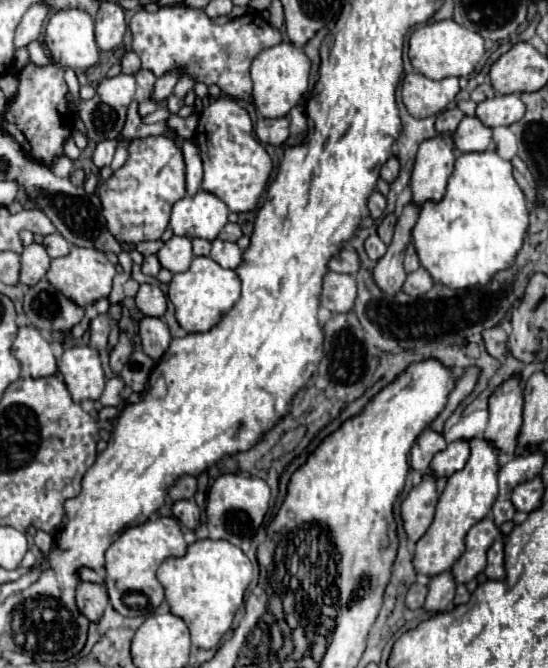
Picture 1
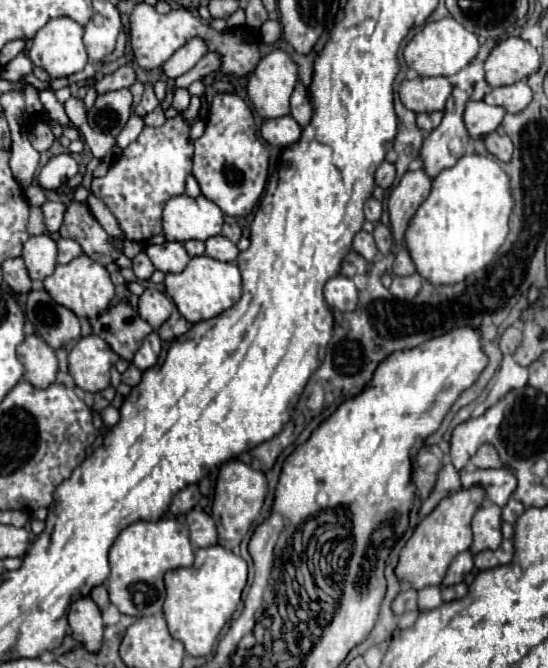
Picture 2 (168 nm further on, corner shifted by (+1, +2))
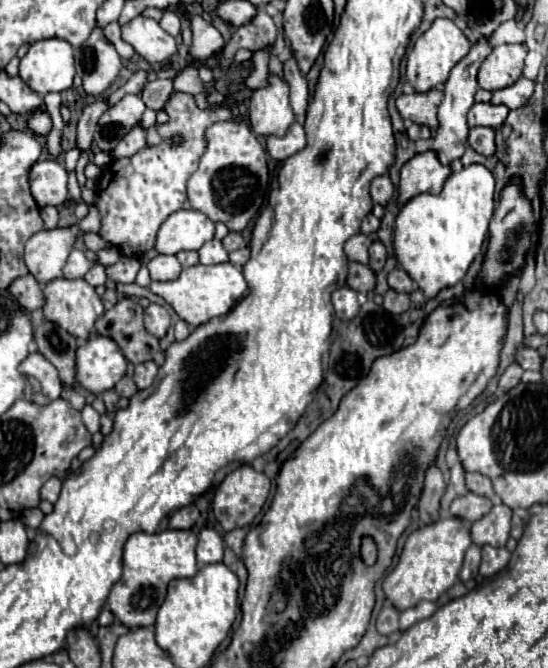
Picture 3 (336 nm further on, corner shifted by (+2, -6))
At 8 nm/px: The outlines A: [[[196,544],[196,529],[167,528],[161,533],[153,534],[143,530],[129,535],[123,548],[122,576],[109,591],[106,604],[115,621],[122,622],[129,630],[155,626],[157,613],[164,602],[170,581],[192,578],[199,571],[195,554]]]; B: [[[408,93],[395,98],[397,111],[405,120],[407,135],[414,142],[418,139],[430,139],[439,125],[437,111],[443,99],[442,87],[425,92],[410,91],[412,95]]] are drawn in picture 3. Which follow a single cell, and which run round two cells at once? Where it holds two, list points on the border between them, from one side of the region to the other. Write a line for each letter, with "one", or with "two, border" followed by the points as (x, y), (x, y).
A: one
B: two, border (405, 120), (409, 119), (418, 124), (426, 125), (433, 133)

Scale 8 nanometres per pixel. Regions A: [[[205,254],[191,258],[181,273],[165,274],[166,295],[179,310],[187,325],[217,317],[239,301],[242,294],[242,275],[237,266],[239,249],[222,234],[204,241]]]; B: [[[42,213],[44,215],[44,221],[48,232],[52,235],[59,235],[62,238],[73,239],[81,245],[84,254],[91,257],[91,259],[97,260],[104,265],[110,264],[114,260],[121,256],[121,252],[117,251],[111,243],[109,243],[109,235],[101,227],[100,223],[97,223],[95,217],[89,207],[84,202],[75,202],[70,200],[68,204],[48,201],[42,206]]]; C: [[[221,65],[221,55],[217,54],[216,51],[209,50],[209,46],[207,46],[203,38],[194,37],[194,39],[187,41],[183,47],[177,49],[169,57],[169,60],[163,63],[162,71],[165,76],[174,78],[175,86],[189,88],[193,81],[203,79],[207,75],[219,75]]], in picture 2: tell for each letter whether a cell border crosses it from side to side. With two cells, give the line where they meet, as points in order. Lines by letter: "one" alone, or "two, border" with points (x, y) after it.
A: two, border (205, 254), (218, 260), (235, 262)
B: two, border (68, 204), (63, 214), (60, 233)
C: two, border (209, 51), (191, 68), (174, 78)

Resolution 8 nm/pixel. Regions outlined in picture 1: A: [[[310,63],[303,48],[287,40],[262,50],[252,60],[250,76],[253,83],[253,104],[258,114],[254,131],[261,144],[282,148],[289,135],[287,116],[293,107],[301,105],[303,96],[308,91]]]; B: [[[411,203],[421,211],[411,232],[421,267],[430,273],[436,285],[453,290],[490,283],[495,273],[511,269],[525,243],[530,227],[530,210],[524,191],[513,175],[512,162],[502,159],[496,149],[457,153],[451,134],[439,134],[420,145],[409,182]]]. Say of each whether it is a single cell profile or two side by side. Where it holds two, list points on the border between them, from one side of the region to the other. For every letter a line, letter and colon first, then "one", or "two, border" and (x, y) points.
A: two, border (258, 115), (272, 117), (286, 117)
B: two, border (458, 153), (447, 176), (443, 196), (437, 202), (429, 200), (422, 208)

